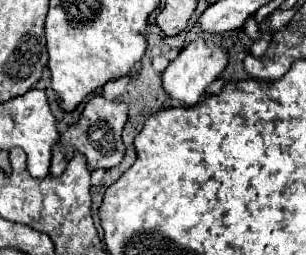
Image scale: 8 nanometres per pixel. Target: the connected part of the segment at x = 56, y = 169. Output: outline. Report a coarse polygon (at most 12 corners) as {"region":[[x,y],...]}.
{"region":[[93,96],[79,122],[61,134],[51,174],[75,152],[89,170],[109,170],[125,156],[127,104]]}

